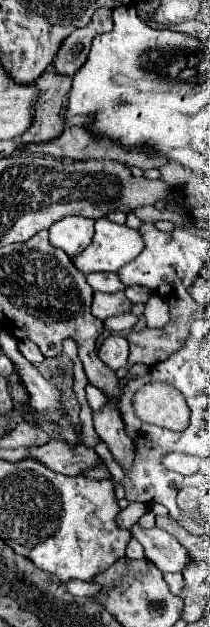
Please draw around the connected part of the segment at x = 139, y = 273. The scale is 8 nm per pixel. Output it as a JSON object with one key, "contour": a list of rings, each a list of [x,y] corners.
{"contour":[[[143,224],[141,226],[141,236],[145,240],[145,250],[129,264],[125,264],[117,274],[121,278],[121,282],[125,286],[145,286],[149,288],[153,294],[167,298],[169,290],[173,290],[173,280],[177,276],[177,268],[183,260],[183,250],[179,248],[179,244],[173,240],[171,232],[161,232],[157,230],[153,224]]]}

